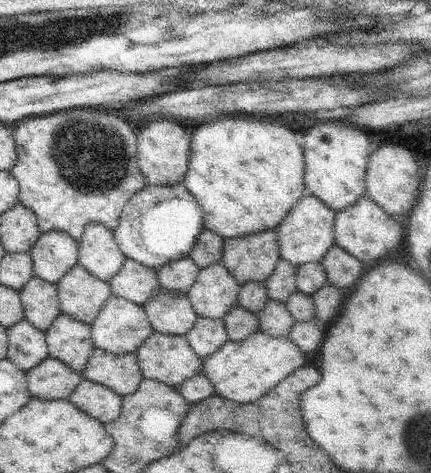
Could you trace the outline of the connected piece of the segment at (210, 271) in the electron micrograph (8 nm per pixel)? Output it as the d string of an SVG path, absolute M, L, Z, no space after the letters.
M220 260L200 270L187 294L198 317L214 320L223 319L228 310L237 304L240 291L241 285Z

